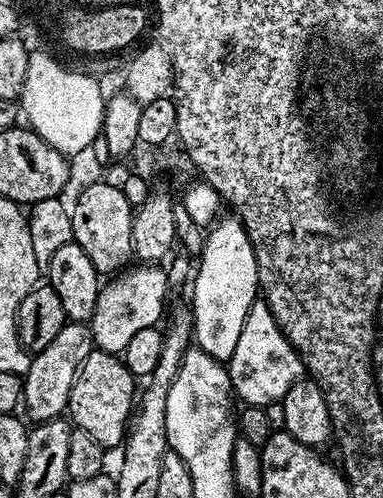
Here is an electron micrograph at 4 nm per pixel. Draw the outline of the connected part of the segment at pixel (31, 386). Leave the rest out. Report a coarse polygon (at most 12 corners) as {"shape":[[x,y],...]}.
{"shape":[[66,321],[30,357],[23,406],[34,423],[66,413],[94,348],[86,323]]}

